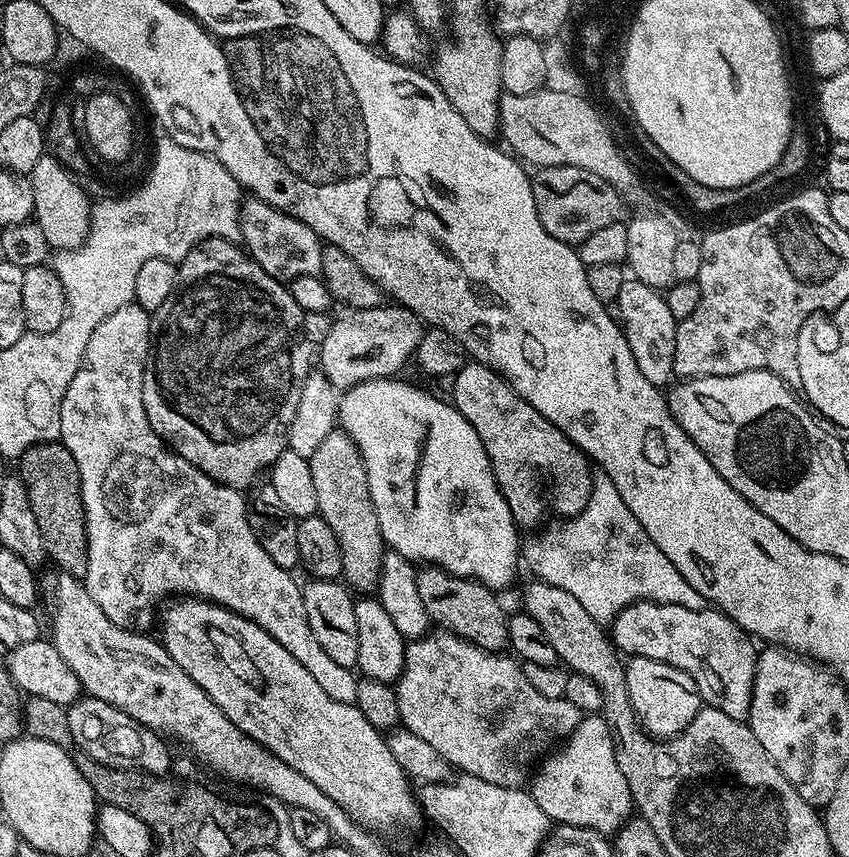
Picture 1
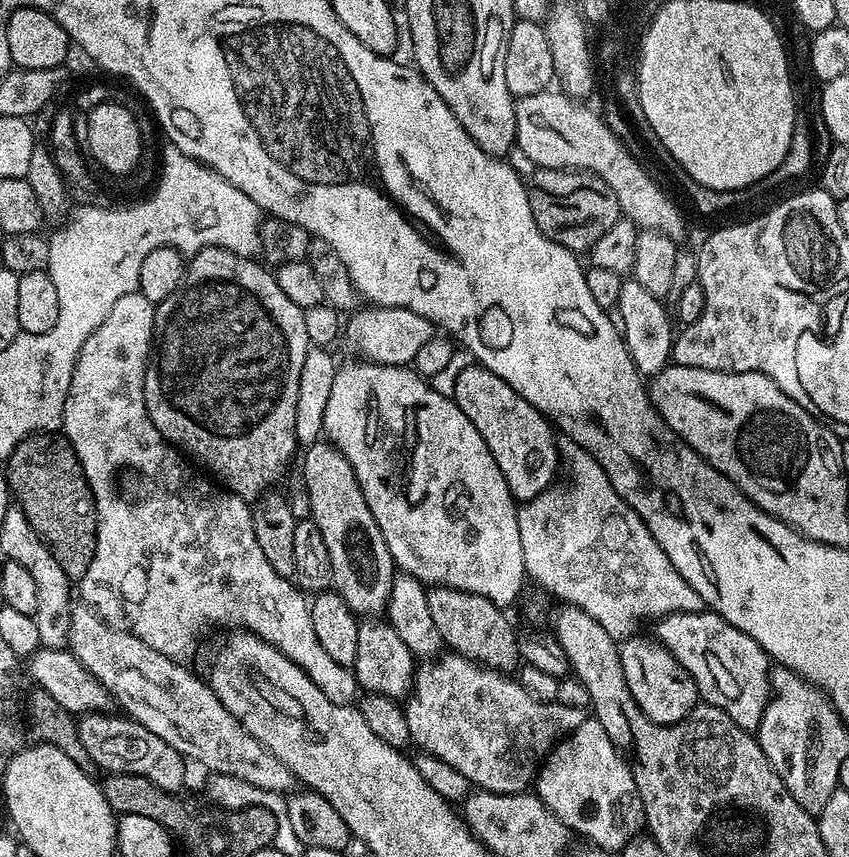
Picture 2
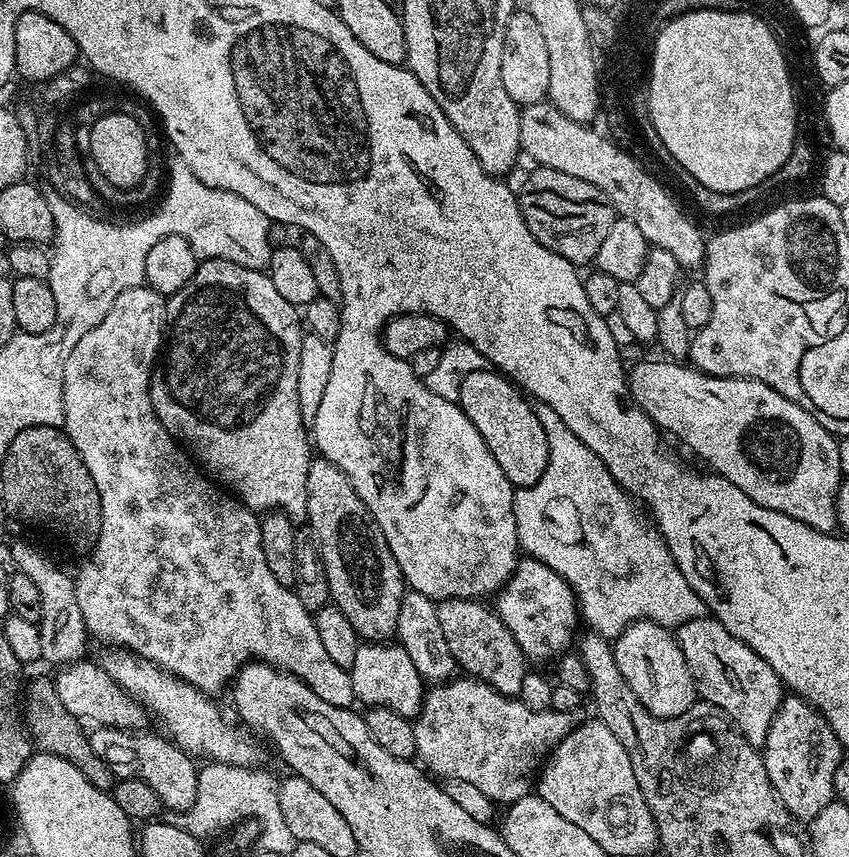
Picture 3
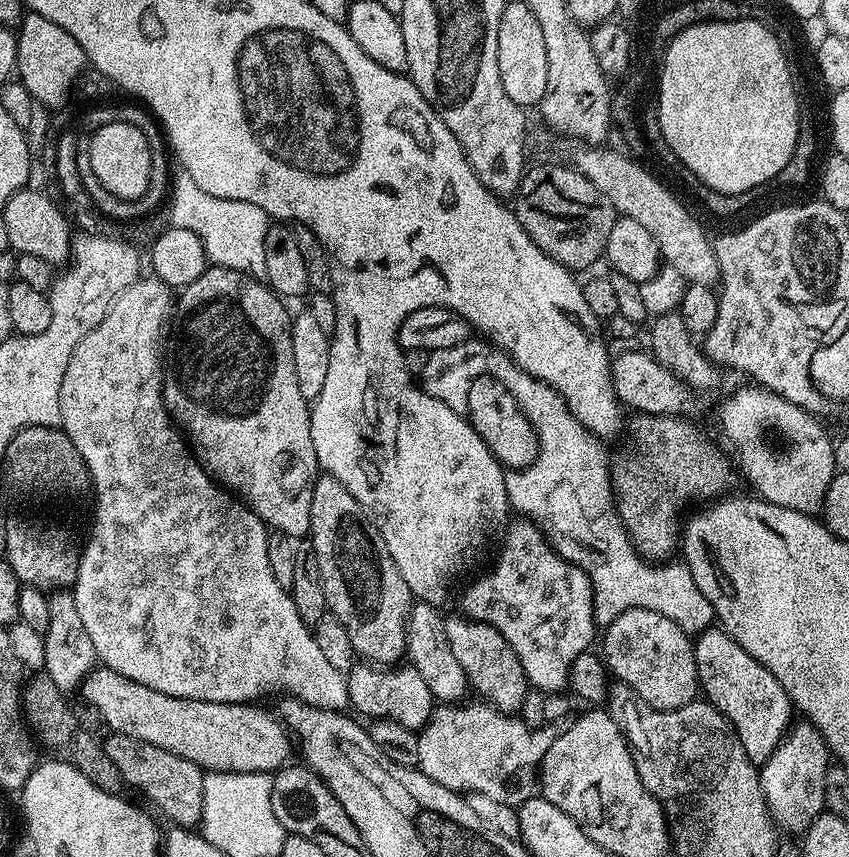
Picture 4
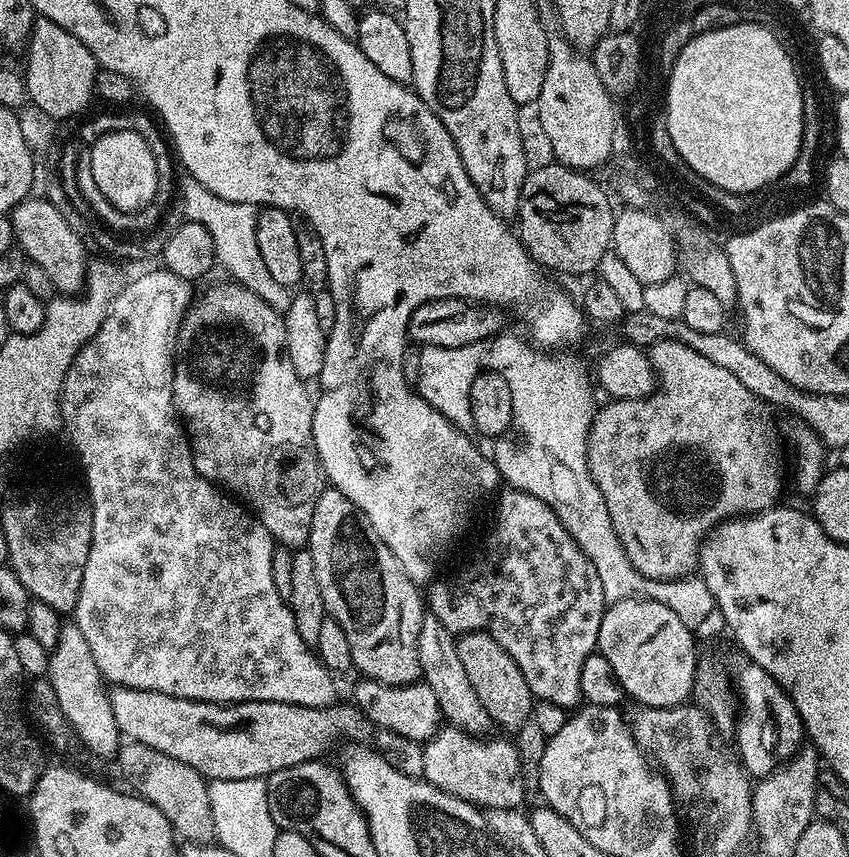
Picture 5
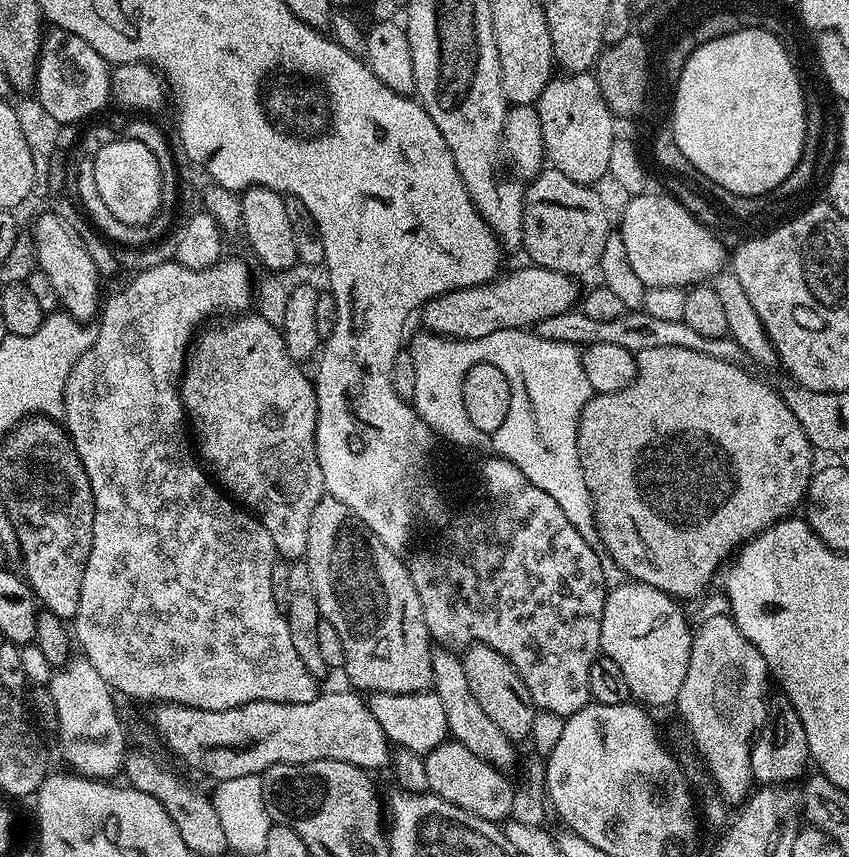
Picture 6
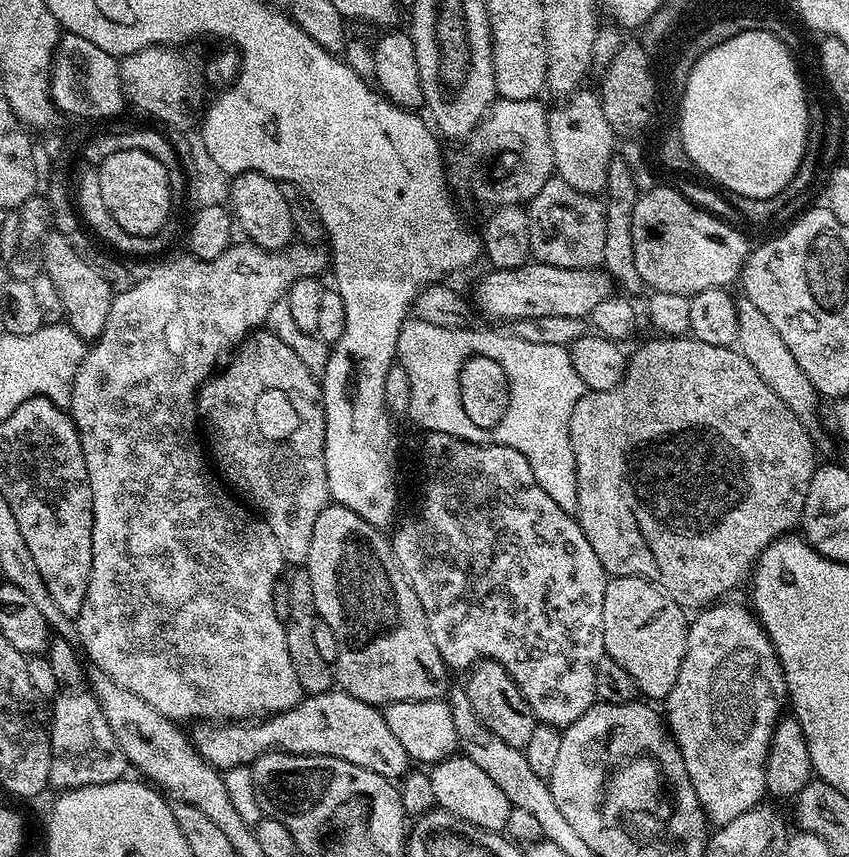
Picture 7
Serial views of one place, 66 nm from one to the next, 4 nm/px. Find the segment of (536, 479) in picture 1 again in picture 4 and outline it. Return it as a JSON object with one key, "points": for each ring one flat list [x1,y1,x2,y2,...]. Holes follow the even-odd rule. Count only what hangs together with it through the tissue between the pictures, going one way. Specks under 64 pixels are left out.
{"points":[[480,376,470,386,466,419,505,469,528,468,536,460,536,454,540,450,536,431,510,390,506,390,506,386,494,377]]}

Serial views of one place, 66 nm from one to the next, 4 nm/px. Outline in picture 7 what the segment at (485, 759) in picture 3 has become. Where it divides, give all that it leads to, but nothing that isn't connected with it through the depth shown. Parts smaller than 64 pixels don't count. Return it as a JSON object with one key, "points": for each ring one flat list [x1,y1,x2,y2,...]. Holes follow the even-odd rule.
{"points":[[463,754,447,756,444,760,431,765,428,772,430,786,434,786,434,798,437,805,450,814,478,826,482,830,503,833,508,826,512,803,498,790,498,785,486,775,470,758]]}

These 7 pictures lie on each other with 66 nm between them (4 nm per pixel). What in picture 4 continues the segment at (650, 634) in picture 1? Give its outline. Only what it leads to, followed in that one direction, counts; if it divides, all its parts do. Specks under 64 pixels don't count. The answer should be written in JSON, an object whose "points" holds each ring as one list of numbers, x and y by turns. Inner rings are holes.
{"points":[[719,626,705,628,695,637,694,658,700,688,708,703,728,717,729,724,742,742,742,750,746,750,753,764,763,766,770,754,778,750,784,735,794,723,792,699,786,690,782,690,778,678,774,678,774,674,770,674,762,662,755,660,735,638]]}

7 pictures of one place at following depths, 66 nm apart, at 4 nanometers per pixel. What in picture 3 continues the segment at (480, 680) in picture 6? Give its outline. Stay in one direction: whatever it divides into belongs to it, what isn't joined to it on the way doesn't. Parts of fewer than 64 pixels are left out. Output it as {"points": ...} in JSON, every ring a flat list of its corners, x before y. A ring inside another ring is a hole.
{"points":[[479,599,442,600,437,603,438,622,442,626,442,635,446,638,446,646,450,646,450,654,454,654,457,665,464,668,473,680,486,682,494,690,504,696,519,697,522,690,522,678,529,672,518,642,514,642,514,634,506,630,506,622,487,603]]}

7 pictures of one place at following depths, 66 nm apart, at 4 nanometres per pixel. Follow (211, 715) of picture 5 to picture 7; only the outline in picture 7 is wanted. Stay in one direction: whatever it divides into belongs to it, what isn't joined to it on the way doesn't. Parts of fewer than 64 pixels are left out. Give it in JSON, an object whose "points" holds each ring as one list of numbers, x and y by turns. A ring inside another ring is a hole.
{"points":[[333,690,331,692,323,692,317,696,305,695,301,699,299,704,296,704,290,710,285,712,278,712,271,716,265,716,257,719,255,722,200,722,195,725,196,728,193,732,190,732,190,741,193,747,198,750,198,754,204,759,210,766,214,766,218,770,227,770,230,768,243,768,250,766,254,761,258,759,262,754,267,752,282,751,289,752,290,754,302,754,303,756,333,756,334,758,342,758,346,762,354,762,354,766,362,766,366,770,374,770,374,774,382,774,382,778,396,782,399,781,410,770,410,761,406,754,406,749,402,746,402,742,398,742,398,738,394,738,394,733,390,731,390,726,386,726,384,721,384,713,375,704,367,704,362,702,358,698,354,698,350,694,346,694,343,690]]}

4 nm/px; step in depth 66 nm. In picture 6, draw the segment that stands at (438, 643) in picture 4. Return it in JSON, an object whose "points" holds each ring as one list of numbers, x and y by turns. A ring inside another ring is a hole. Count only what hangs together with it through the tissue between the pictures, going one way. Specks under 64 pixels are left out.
{"points":[[437,647,432,653,432,669,432,688,438,694,446,713,449,737,455,743,466,746,470,754,478,754,478,758,490,762,496,768,509,770,508,768,514,767,517,745,506,734,502,734,502,730,498,730,498,725,483,712,482,706,475,700,466,679,466,670,462,670,461,657,451,648]]}

